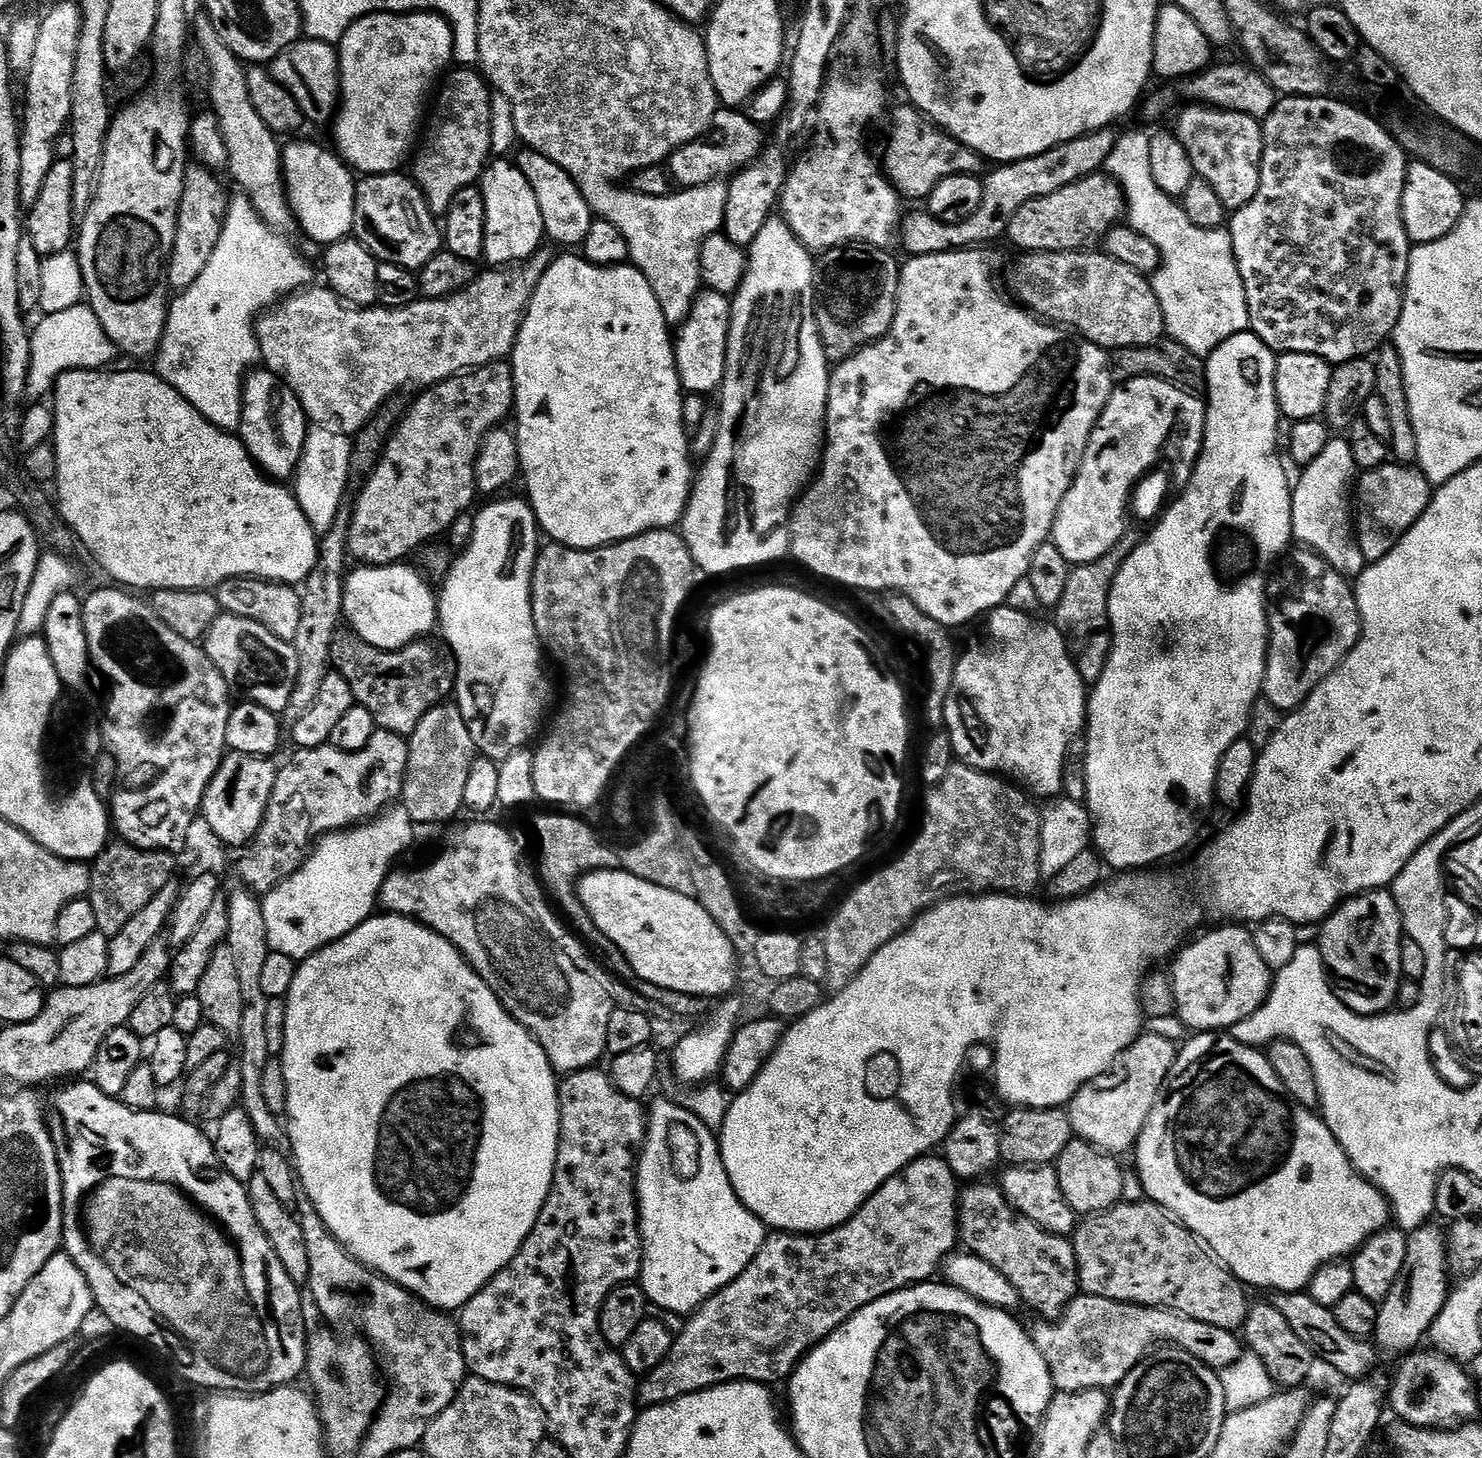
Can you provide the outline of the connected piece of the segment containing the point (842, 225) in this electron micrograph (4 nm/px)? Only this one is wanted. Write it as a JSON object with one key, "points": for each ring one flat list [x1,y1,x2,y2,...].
{"points":[[829,79,820,94,820,102,814,112,816,144,812,144,789,167,784,189,780,192,778,212,790,226,790,230,813,254,823,254,830,248,846,244,869,244,875,248,891,249,902,228,902,197,888,181,879,159,872,157,868,149,868,131,889,111,888,92,880,80]]}

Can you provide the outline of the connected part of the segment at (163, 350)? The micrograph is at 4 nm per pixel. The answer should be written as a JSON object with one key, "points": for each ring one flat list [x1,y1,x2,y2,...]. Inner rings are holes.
{"points":[[236,194,228,201,224,225,214,252,206,268,189,288,171,301,164,337,155,353,155,371,171,388,178,390,216,428,236,430,240,427,240,407,244,405,242,387,252,363,260,360,260,347,256,341,254,321,260,313,271,308,281,298,295,294,311,285,312,268,292,249,292,244,277,232,254,210,247,196]]}

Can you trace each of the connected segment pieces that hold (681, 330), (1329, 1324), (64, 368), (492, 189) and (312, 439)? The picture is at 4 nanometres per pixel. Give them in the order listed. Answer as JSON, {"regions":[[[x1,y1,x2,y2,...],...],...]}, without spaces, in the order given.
{"regions":[[[701,291,690,314,674,332,676,369,681,389,685,393,707,397,723,385,726,370,726,354,732,321,731,299,717,292]],[[1307,1291,1278,1292,1271,1297,1270,1303,1278,1310,1278,1314,1282,1314,1282,1318,1286,1318,1286,1322,1290,1322,1294,1334,1298,1334,1298,1338,1310,1346,1317,1361,1325,1360,1334,1371,1348,1376,1349,1381,1367,1377,1371,1373,1368,1371,1376,1364,1377,1349,1368,1340,1359,1340,1346,1334,1346,1330,1338,1326,1338,1318,1334,1318,1332,1309,1318,1306,1318,1302,1314,1302]],[[81,302,67,310,62,310,56,314,43,315,42,319,36,326,31,329,31,364,30,374,28,375,27,390,25,395,34,400,44,398,53,391,55,380,69,371,99,371,107,367,106,364,113,360,118,354,115,344,110,342,109,336,102,330,102,324,98,322,97,315,94,314,87,303]],[[496,158,485,168,478,187,486,202,483,259,489,260,492,266,516,266,539,252,546,240,542,210,538,210,538,198,534,198,534,190,530,182,526,182,526,174,522,174,511,159]],[[313,425,308,431,303,456,292,480,292,490,307,521,318,536,329,532,334,518,342,510,344,492,350,474,352,475,353,443,349,435,325,428,324,425]]]}

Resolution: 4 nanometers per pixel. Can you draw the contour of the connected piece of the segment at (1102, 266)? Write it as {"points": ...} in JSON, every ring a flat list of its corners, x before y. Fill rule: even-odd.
{"points":[[1103,251,1025,252,1017,257,1008,268,1007,291,1015,303,1041,320,1067,326,1105,350,1150,346,1165,335,1162,306,1154,294,1149,277,1130,270,1130,266,1104,255]]}

